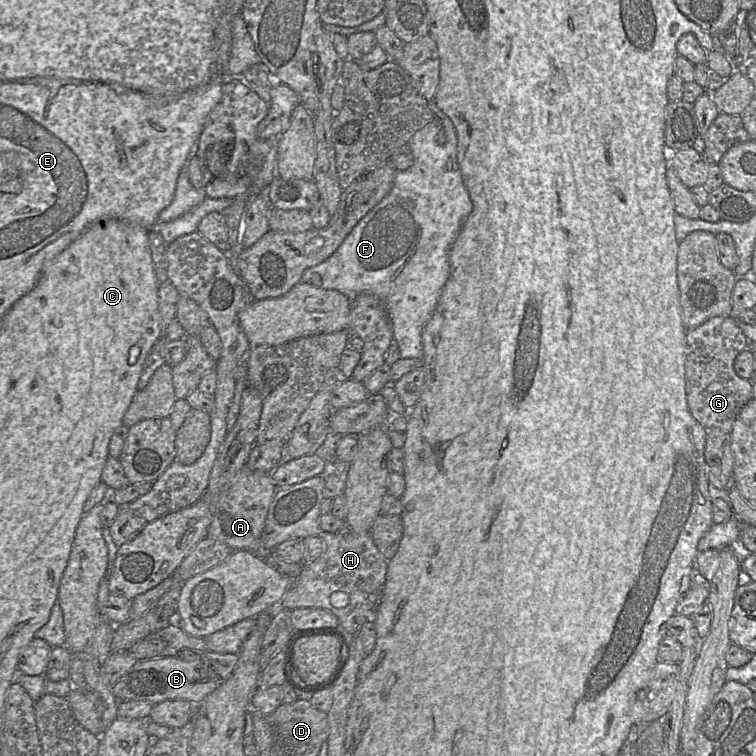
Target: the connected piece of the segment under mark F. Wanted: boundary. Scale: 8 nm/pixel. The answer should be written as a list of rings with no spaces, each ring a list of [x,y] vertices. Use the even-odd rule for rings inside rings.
[[[435,98],[427,100],[429,108],[434,114],[434,120],[418,130],[410,139],[408,145],[412,150],[414,156],[413,165],[405,171],[397,171],[392,189],[390,192],[367,214],[360,219],[360,221],[354,226],[350,233],[346,236],[342,244],[338,249],[322,263],[313,266],[312,273],[317,273],[322,279],[321,287],[329,290],[337,290],[344,294],[349,300],[353,300],[361,293],[370,293],[378,296],[385,304],[387,314],[392,326],[393,340],[398,344],[400,351],[400,358],[412,358],[422,359],[423,347],[421,342],[422,330],[433,315],[439,296],[449,278],[450,275],[450,248],[459,235],[461,228],[473,210],[473,204],[471,200],[471,194],[466,185],[465,179],[460,169],[458,161],[458,137],[456,129],[451,119],[444,114],[437,106]],[[439,130],[444,130],[446,141],[444,144],[438,144],[437,134]]]

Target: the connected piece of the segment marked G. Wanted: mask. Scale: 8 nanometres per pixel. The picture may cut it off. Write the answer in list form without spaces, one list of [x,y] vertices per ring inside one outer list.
[[[733,316],[727,317],[712,317],[705,321],[703,324],[698,327],[689,329],[686,336],[685,343],[685,389],[686,389],[686,398],[688,408],[693,415],[693,417],[705,428],[717,428],[722,431],[728,431],[731,433],[734,422],[740,412],[740,410],[747,404],[749,400],[753,398],[753,384],[749,379],[743,379],[737,375],[734,370],[734,360],[736,356],[744,349],[749,348],[749,341],[742,332],[741,328],[738,326],[736,319]]]

